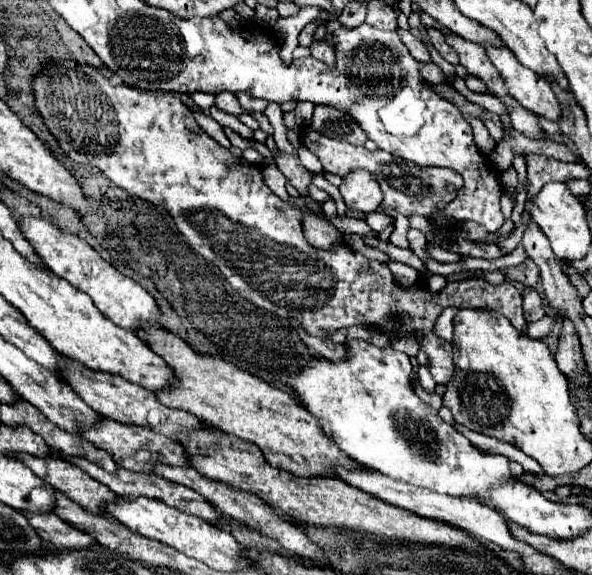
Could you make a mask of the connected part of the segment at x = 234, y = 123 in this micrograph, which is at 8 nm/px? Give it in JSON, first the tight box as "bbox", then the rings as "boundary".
{"bbox":[208,105,254,139],"boundary":[[[215,105],[208,112],[222,127],[232,128],[234,132],[238,132],[244,138],[254,139],[253,130],[242,124],[237,117],[221,111]]]}

